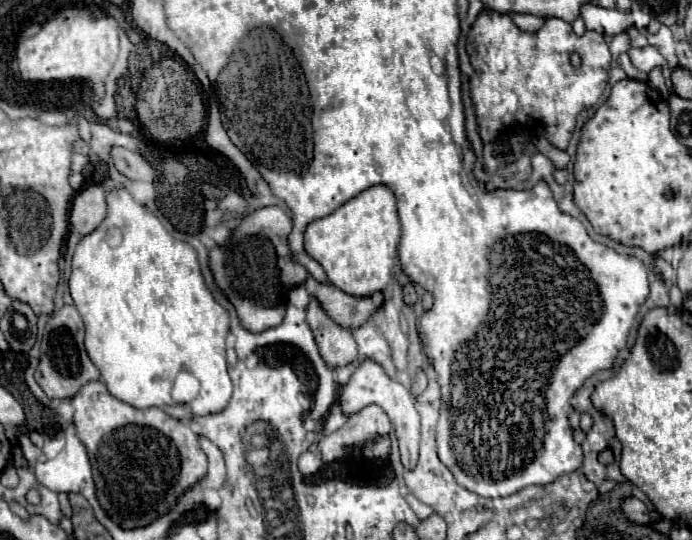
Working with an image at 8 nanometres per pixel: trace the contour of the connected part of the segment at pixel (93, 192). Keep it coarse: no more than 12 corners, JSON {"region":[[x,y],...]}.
{"region":[[85,185],[71,201],[69,223],[79,235],[105,219],[105,193]]}

